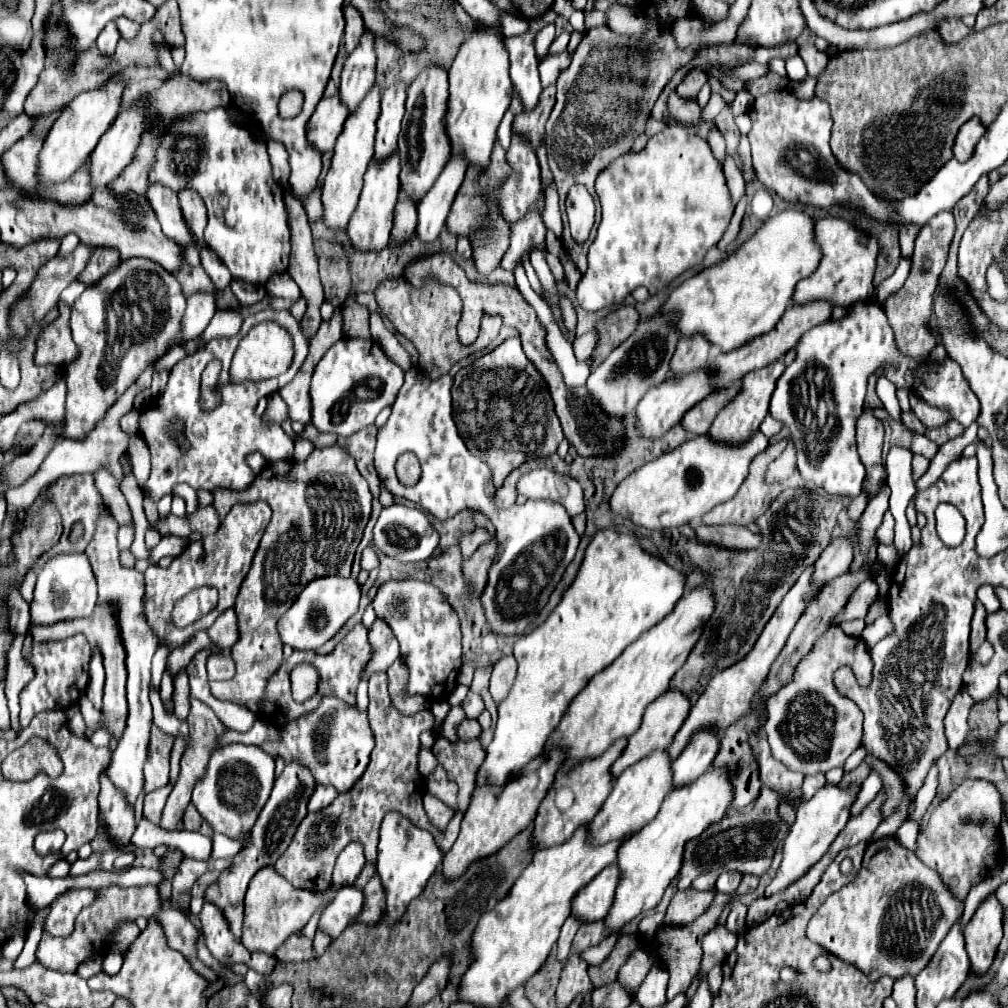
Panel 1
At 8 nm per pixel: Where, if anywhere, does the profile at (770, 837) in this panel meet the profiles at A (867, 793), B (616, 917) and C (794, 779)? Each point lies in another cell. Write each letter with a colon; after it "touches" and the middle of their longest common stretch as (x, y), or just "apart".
A: apart
B: touches (695, 838)
C: touches (777, 805)

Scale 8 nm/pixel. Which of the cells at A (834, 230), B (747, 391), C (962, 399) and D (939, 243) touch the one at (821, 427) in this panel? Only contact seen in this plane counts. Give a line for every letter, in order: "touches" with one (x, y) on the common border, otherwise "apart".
A: touches (858, 301)
B: touches (774, 390)
C: touches (914, 382)
D: touches (896, 341)

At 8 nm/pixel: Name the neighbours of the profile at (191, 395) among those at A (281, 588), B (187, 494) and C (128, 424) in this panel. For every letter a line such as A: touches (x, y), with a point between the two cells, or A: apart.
A: touches (231, 489)
B: touches (183, 482)
C: touches (137, 421)

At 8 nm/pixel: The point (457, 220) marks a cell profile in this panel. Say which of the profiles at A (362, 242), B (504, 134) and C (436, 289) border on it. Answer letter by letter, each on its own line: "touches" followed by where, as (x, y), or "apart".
A: apart
B: touches (501, 145)
C: apart

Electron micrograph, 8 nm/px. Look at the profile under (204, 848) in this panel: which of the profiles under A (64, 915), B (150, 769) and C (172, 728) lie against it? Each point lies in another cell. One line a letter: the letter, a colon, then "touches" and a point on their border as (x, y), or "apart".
A: apart
B: apart
C: apart

